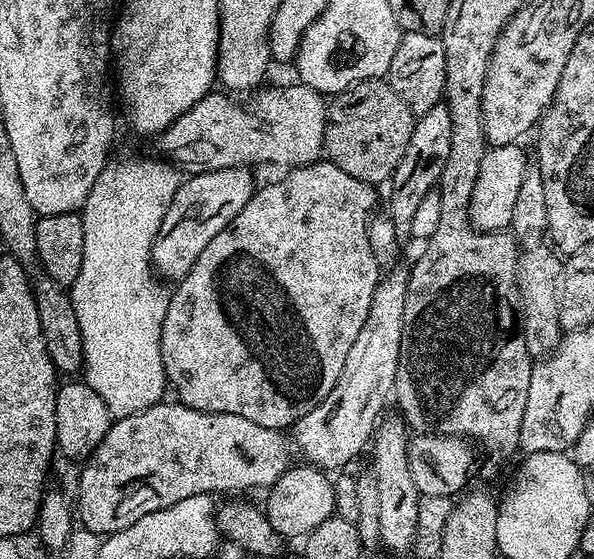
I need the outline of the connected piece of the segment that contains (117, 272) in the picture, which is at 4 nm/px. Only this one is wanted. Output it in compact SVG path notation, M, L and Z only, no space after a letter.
M128 157L125 161L109 160L102 175L98 175L94 187L90 187L90 195L82 210L82 271L78 271L78 279L70 287L74 315L78 315L78 327L82 329L83 380L91 389L98 391L98 395L102 395L102 403L106 403L106 407L116 419L129 417L146 411L152 405L161 404L163 397L160 396L163 395L164 389L166 393L168 385L168 377L164 374L162 363L160 340L170 293L167 288L164 290L159 285L161 282L154 276L152 244L158 235L158 227L162 227L166 207L170 207L170 199L174 199L182 177L167 160L152 157Z

